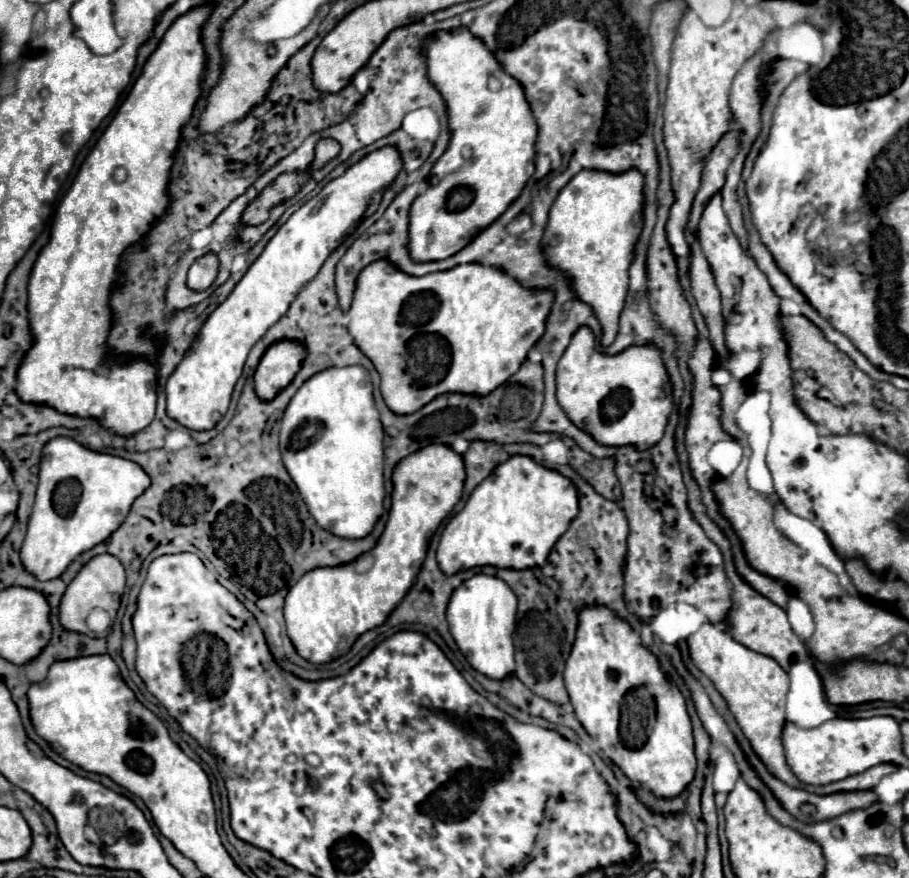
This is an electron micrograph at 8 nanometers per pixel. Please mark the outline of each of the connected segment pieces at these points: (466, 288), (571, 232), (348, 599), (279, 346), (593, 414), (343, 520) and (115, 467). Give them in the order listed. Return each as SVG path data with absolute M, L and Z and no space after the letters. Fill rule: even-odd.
M376 260L362 268L348 310L348 332L354 344L362 348L362 354L376 366L380 374L380 392L394 414L414 414L440 394L458 392L486 396L502 386L514 372L518 372L528 350L542 336L546 316L554 302L552 292L534 294L508 274L482 264L462 264L420 278L394 268L396 266L388 260Z
M638 170L624 174L578 172L552 204L540 242L548 266L560 270L574 296L594 308L594 316L598 316L602 326L602 346L610 346L618 332L618 316L628 292L628 268L643 225L642 186L644 180Z
M442 444L426 446L406 456L406 460L396 466L392 476L394 492L390 518L372 550L374 566L368 572L356 572L354 562L310 570L286 596L284 618L288 636L304 660L312 664L332 662L346 654L360 634L388 620L390 612L412 588L430 538L462 498L464 476L462 456Z
M284 340L272 344L262 356L254 372L254 392L260 400L274 400L300 370L304 360L304 346L300 342Z
M582 326L570 340L570 346L562 354L556 370L556 398L560 408L566 412L568 420L594 436L602 446L634 446L638 450L652 448L664 434L668 416L672 412L672 386L666 374L660 350L652 344L630 346L620 354L606 356L594 350L594 334L590 328Z
M362 366L330 368L314 374L292 396L280 428L282 462L318 526L348 540L368 536L384 512L384 428L372 396L370 374Z
M72 438L50 440L42 450L36 502L20 548L24 568L42 582L62 576L82 552L120 528L132 502L148 486L150 476L132 460L88 450Z

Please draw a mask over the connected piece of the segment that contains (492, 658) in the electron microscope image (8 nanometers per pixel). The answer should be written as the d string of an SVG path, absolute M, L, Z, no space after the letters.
M476 574L474 578L462 582L462 586L456 588L450 598L446 620L450 624L454 642L476 672L494 680L502 680L502 676L514 674L512 632L516 626L516 596L504 580Z

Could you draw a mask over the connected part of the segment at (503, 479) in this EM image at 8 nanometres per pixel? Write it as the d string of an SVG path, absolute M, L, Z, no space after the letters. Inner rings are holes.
M512 456L504 464L496 466L496 470L482 484L476 486L464 510L458 512L446 524L436 552L438 566L446 576L452 576L460 570L468 570L474 566L494 566L512 570L542 566L546 564L550 550L554 548L558 538L568 530L576 514L578 514L578 492L568 478L564 478L556 470L548 470L536 464L528 456Z

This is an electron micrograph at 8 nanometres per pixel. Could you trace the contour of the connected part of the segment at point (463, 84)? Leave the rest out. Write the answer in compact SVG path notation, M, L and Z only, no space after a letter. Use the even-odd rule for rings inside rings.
M466 28L434 32L424 40L422 50L426 52L426 76L434 84L434 88L438 88L442 100L446 100L450 144L444 154L434 162L430 172L432 176L442 176L440 182L436 186L430 186L424 194L416 196L410 206L410 236L406 246L414 262L436 262L450 258L466 244L470 244L480 234L480 230L484 230L498 216L502 216L502 212L520 196L524 184L534 174L534 142L538 130L530 106L524 100L524 90L520 82L508 76L496 62L494 54L484 46L484 42L472 36ZM458 186L472 188L474 200L460 212L448 212L446 200Z

